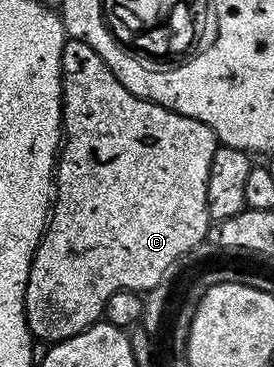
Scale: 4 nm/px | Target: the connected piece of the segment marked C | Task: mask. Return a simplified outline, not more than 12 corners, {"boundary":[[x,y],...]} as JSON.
{"boundary":[[61,56],[38,342],[102,320],[206,240],[219,144]]}

